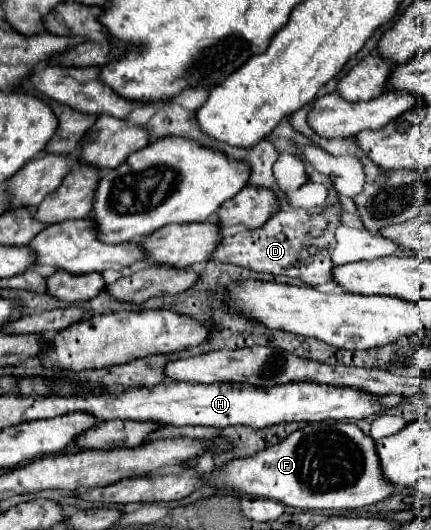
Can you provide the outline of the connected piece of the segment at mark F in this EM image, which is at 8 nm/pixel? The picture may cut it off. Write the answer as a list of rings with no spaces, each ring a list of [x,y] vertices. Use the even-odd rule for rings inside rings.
[[[315,422],[305,430],[289,434],[275,446],[269,446],[255,456],[235,458],[223,466],[203,474],[205,486],[213,490],[227,490],[233,494],[251,494],[259,498],[275,498],[277,502],[303,510],[355,510],[367,504],[381,502],[393,494],[393,486],[379,470],[379,458],[373,438],[363,434],[353,422]]]

